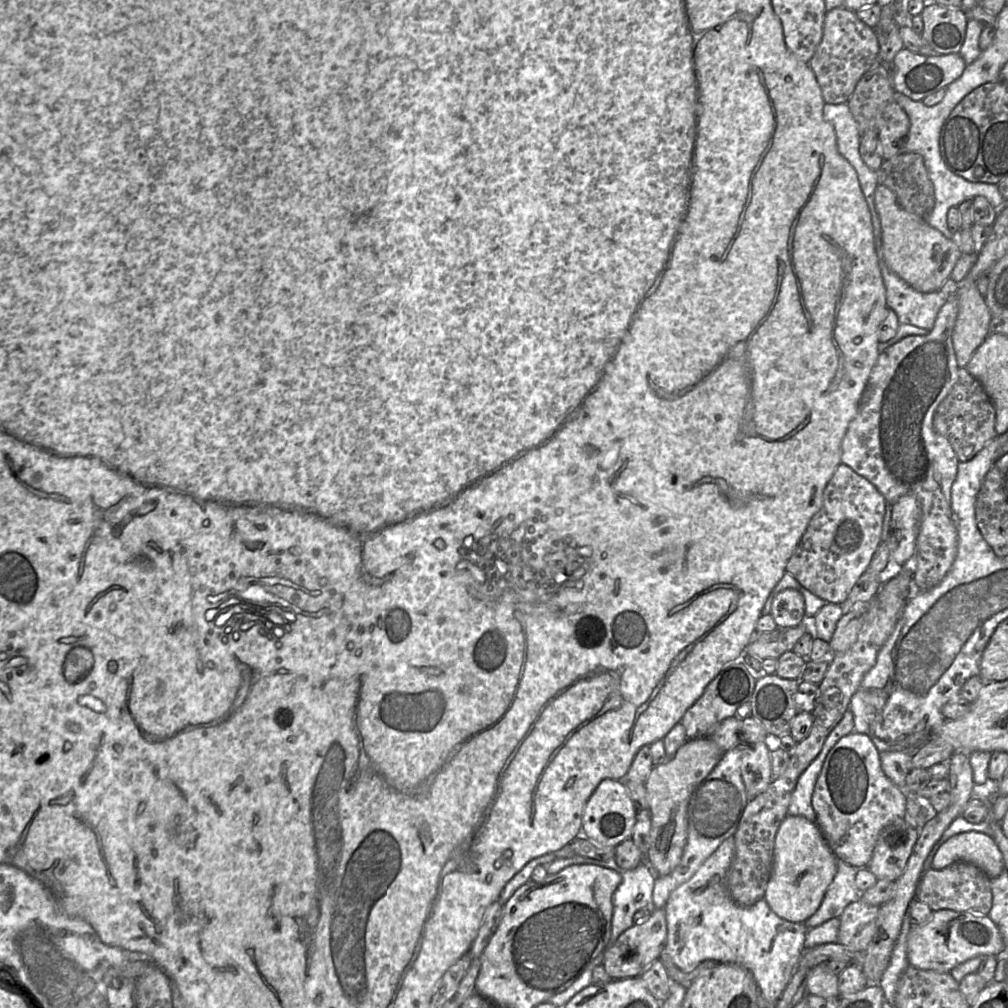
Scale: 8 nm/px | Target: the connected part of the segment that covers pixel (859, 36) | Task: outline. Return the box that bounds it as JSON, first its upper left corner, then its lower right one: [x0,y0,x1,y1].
[809,6,878,103]

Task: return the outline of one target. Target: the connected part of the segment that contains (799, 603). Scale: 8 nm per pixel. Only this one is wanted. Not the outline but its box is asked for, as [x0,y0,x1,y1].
[771,588,809,628]

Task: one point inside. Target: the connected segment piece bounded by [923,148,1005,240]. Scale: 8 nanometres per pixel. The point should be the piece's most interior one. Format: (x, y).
(950, 190)

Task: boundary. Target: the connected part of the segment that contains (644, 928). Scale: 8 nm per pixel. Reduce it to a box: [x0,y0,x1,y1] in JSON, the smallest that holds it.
[602,908,667,980]

